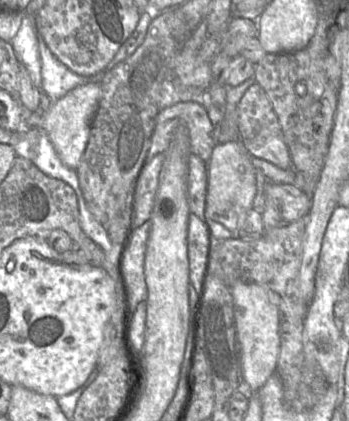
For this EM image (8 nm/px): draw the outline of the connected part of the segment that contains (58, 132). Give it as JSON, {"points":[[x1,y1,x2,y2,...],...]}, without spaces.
{"points":[[84,84,77,86,63,97,53,101,49,110,45,113,42,128,46,131,60,160,69,168,77,169,86,149,90,136,91,122,98,109,100,98,100,84]]}

